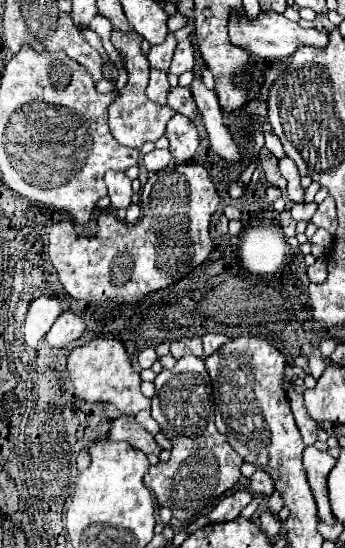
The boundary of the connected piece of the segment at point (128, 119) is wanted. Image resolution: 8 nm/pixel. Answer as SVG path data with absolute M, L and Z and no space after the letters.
M112 32L112 44L116 46L116 50L120 50L128 64L126 64L126 70L128 70L128 82L126 86L122 88L122 92L118 94L118 98L108 106L108 126L110 126L110 132L112 136L124 144L124 146L130 146L130 148L140 148L144 142L156 142L160 136L164 136L166 132L166 124L168 120L176 114L172 112L172 108L168 106L160 106L152 100L148 100L146 96L146 86L148 86L148 72L150 72L150 64L148 64L148 58L140 52L140 36L136 36L136 32L132 34L132 38L128 36L120 36L118 32Z

